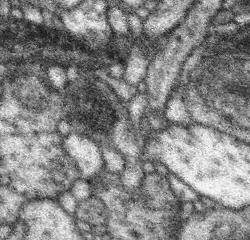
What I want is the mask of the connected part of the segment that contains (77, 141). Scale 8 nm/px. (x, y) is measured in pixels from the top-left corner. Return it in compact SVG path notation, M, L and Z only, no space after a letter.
M71 130L61 137L61 145L79 172L79 178L90 180L103 168L99 144L78 131Z

